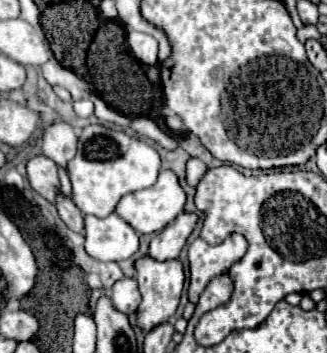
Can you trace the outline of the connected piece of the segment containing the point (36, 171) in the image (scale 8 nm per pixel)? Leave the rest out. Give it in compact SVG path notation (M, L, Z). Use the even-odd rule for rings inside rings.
M37 155L27 161L27 179L33 191L43 195L47 201L55 201L55 195L59 193L59 177L57 177L57 165L45 157Z

